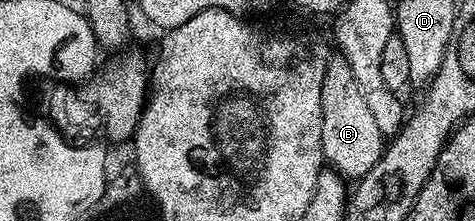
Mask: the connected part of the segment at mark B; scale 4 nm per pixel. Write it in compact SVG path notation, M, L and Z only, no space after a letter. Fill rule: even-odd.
M338 53L328 58L325 81L321 81L321 117L321 145L326 166L348 181L362 179L382 157L385 137L381 129L377 129L377 120L373 118L369 104L357 86L353 69L349 69L349 61Z

